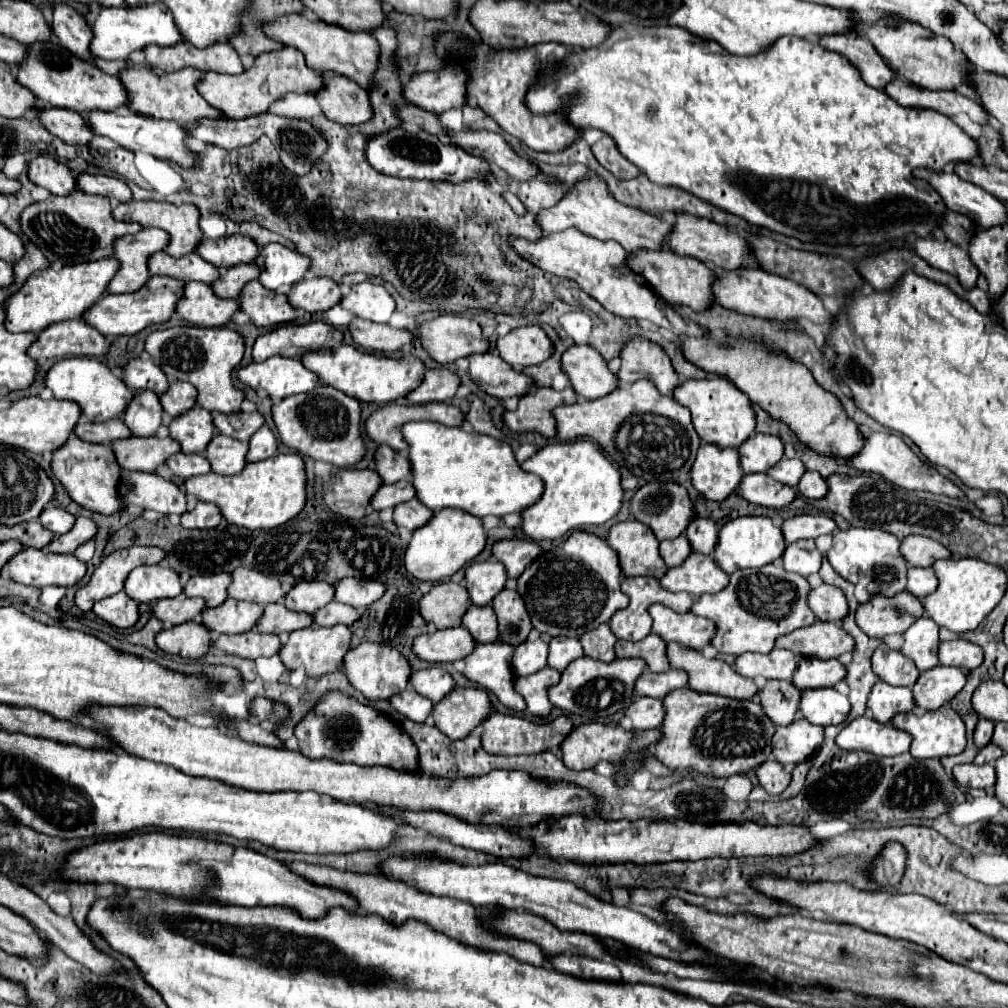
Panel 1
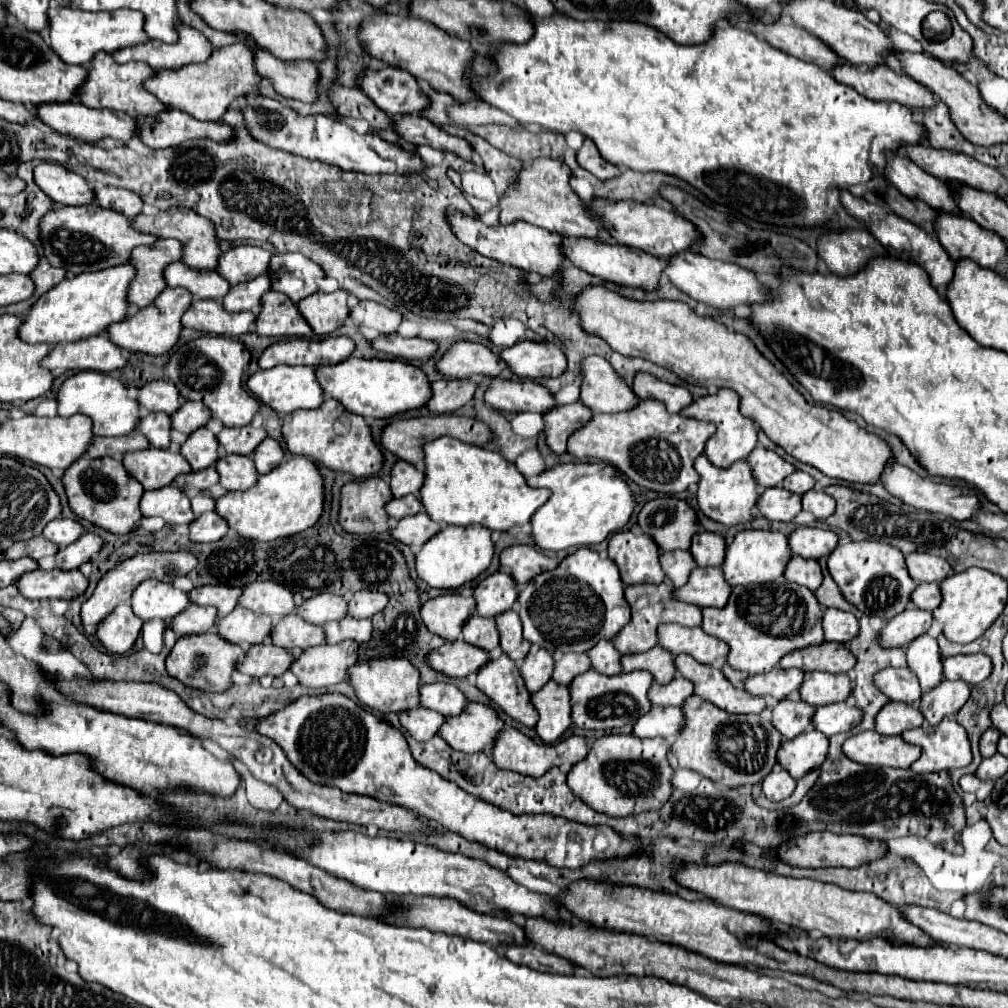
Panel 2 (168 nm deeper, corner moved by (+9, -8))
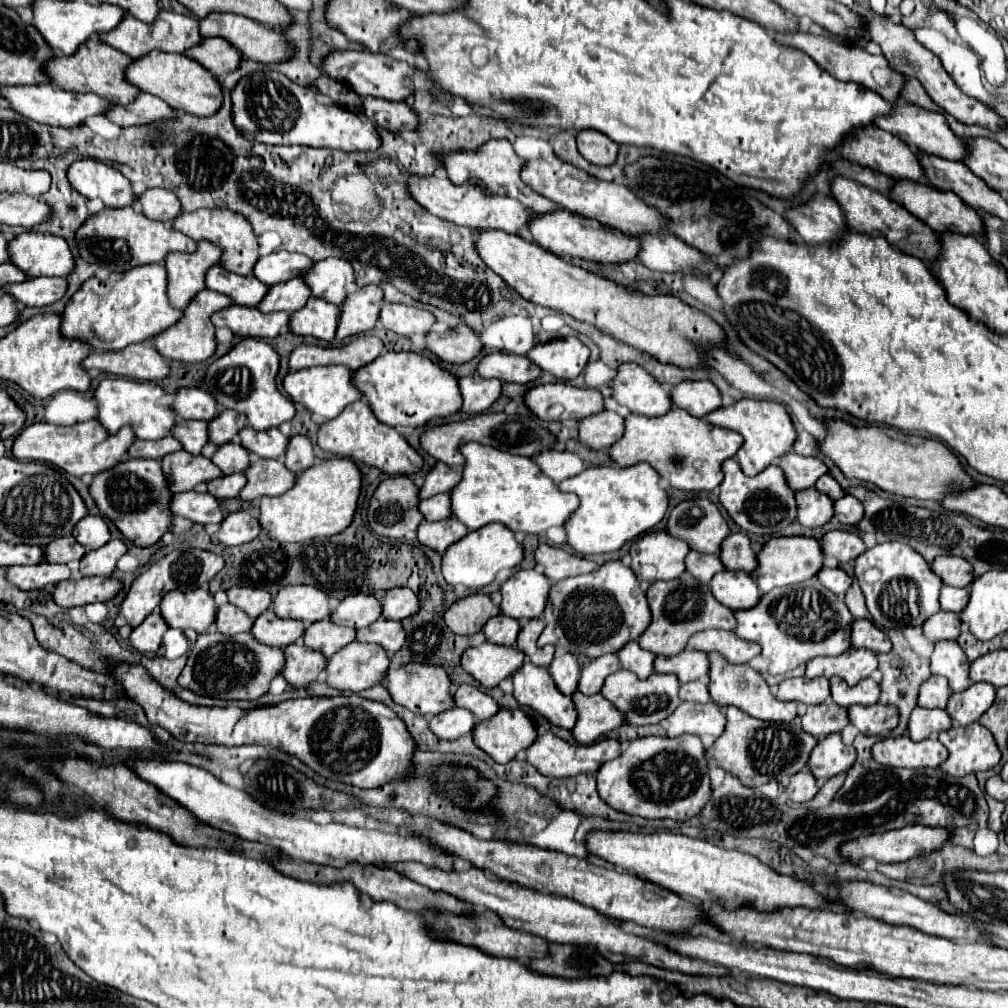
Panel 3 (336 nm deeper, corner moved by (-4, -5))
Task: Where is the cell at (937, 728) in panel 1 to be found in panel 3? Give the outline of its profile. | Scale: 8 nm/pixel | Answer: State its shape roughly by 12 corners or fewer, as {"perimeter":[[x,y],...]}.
{"perimeter":[[979,723],[943,731],[941,769],[953,777],[1001,761],[991,731]]}

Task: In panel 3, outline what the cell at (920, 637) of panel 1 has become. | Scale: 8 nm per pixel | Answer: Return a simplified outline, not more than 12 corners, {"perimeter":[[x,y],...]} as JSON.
{"perimeter":[[957,641],[935,643],[931,673],[953,691],[969,687],[969,661]]}

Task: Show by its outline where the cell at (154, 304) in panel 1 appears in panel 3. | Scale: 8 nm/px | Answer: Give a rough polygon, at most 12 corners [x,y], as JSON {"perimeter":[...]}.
{"perimeter":[[201,291],[183,319],[151,339],[183,363],[207,361],[215,349],[211,315],[233,301]]}

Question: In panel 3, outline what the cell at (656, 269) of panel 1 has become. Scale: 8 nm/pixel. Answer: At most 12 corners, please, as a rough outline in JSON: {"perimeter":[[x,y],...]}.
{"perimeter":[[565,209],[531,217],[535,243],[569,259],[621,263],[639,241]]}

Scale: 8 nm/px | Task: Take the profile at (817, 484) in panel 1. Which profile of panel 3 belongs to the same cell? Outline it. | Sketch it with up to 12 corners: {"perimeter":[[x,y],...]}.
{"perimeter":[[851,495],[835,501],[835,517],[855,527],[863,519],[863,503]]}

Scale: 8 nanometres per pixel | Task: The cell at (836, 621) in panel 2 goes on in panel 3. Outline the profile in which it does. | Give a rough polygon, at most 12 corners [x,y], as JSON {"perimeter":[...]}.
{"perimeter":[[867,619],[853,621],[857,649],[891,651],[889,637]]}

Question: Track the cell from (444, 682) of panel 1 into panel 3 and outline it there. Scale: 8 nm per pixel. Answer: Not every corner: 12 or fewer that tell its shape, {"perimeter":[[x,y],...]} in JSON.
{"perimeter":[[459,685],[457,707],[479,721],[501,709],[491,695],[473,685]]}

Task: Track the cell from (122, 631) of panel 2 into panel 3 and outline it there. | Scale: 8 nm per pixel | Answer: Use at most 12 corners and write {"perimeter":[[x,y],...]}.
{"perimeter":[[151,613],[133,629],[129,643],[155,653],[167,631],[161,613]]}

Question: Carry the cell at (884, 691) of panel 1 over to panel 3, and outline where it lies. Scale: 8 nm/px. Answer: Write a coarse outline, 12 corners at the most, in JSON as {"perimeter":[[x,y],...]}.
{"perimeter":[[915,707],[909,737],[923,741],[951,729],[943,709]]}

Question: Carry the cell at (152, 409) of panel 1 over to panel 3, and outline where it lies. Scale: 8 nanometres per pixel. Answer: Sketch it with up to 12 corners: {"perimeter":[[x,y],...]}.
{"perimeter":[[177,421],[173,437],[191,455],[207,445],[207,421]]}

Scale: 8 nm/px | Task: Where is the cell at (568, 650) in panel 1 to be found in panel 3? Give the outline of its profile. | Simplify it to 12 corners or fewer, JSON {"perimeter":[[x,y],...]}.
{"perimeter":[[617,655],[589,661],[579,679],[583,695],[601,693],[619,671]]}

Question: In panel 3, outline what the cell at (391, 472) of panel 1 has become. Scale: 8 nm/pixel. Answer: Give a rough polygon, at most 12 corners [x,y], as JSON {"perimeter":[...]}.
{"perimeter":[[437,463],[425,477],[421,499],[449,493],[459,469]]}

